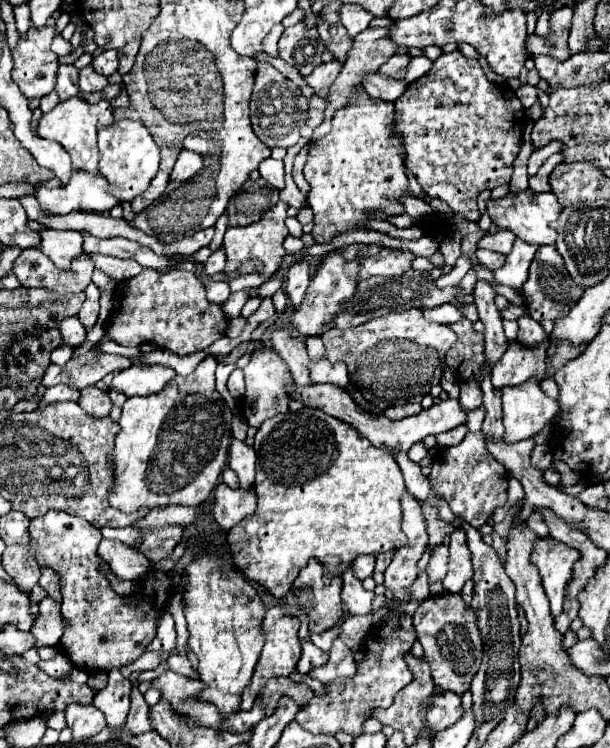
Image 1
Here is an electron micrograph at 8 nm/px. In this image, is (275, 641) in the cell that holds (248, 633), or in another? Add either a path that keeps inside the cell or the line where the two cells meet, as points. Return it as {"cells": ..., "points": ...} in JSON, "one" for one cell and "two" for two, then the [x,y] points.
{"cells":"two","points":[[239,711],[242,694],[251,682],[254,668],[260,659],[260,654],[264,647],[265,636],[261,625],[267,610]]}

